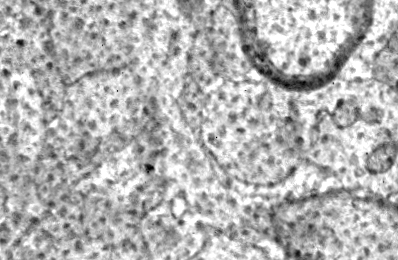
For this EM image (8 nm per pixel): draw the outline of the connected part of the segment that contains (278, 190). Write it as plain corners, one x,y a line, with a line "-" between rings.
304,159
285,179
276,184
251,184
241,181
235,176
230,176
228,187
236,189
243,196
266,196
280,199
299,198
317,192
319,185
328,176
328,173

